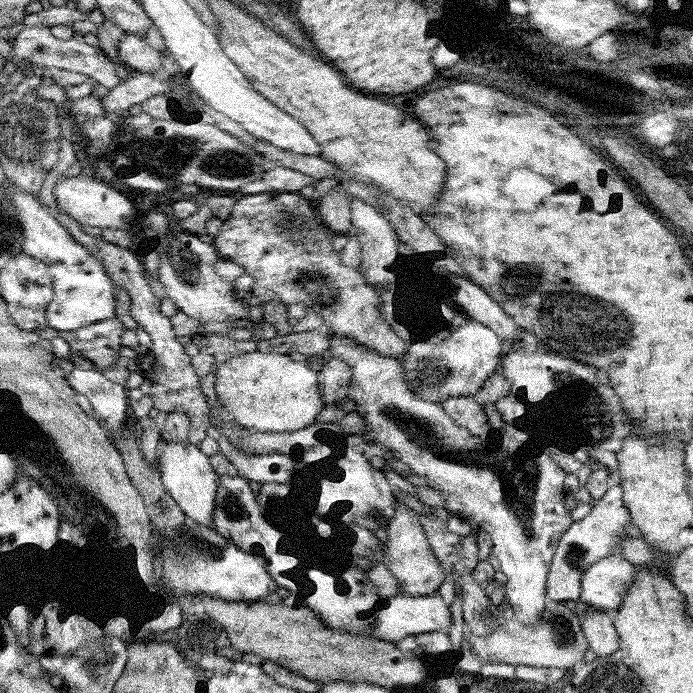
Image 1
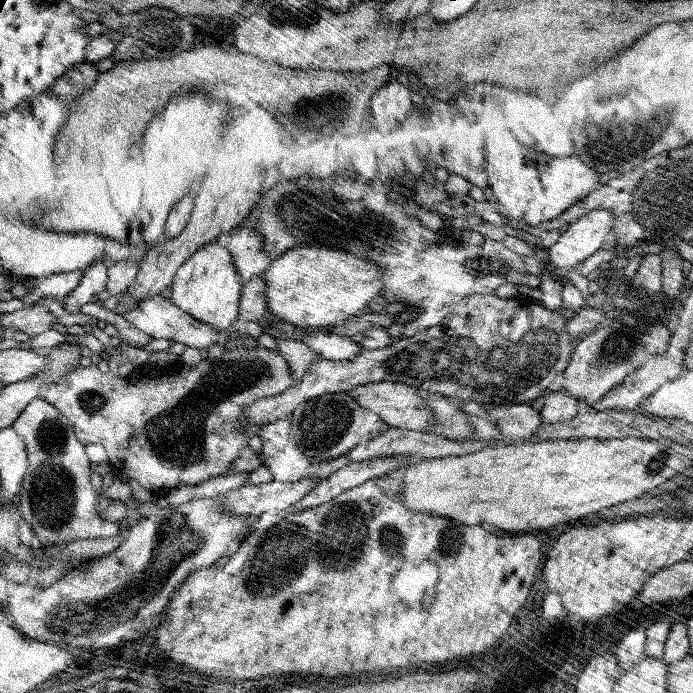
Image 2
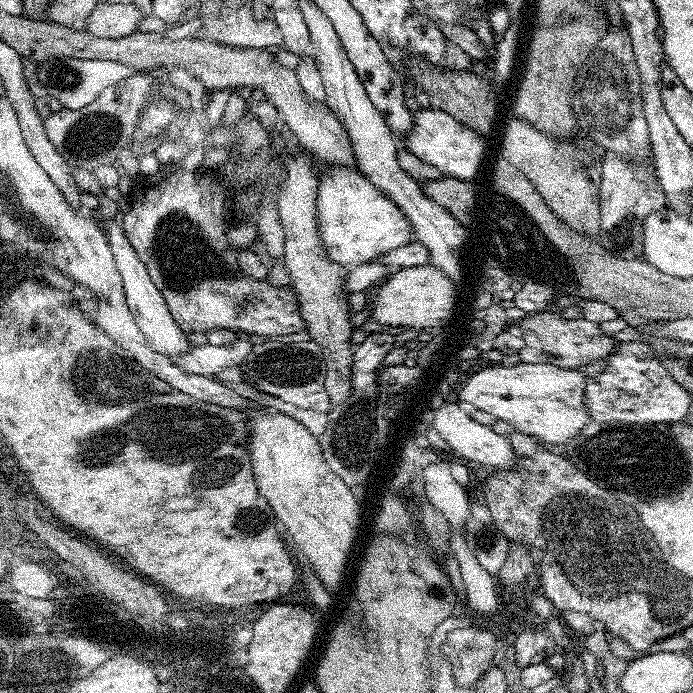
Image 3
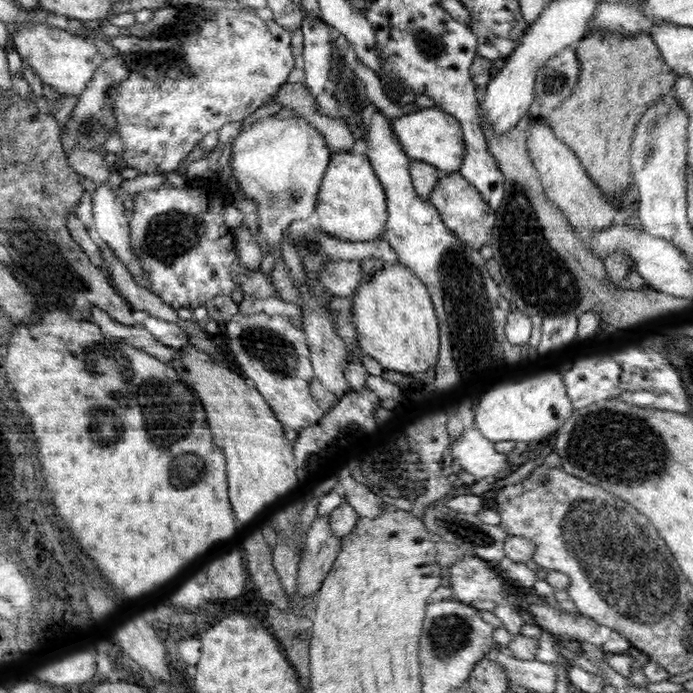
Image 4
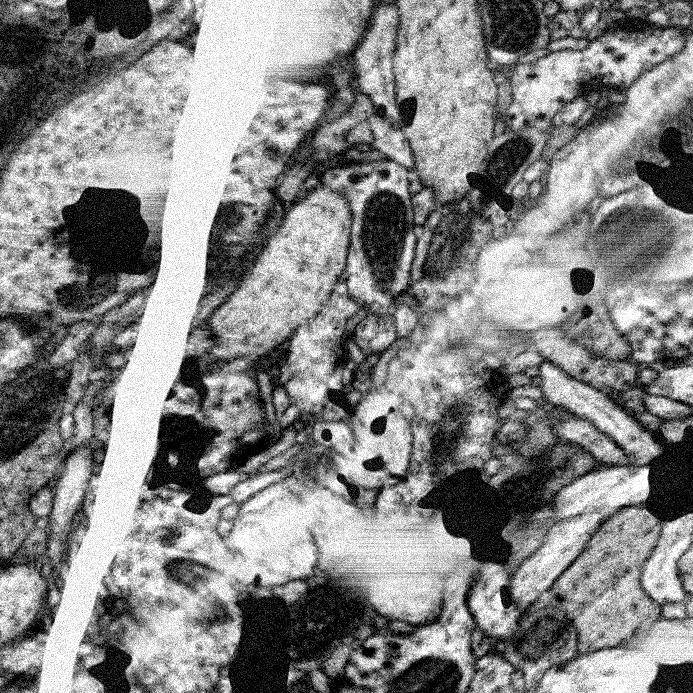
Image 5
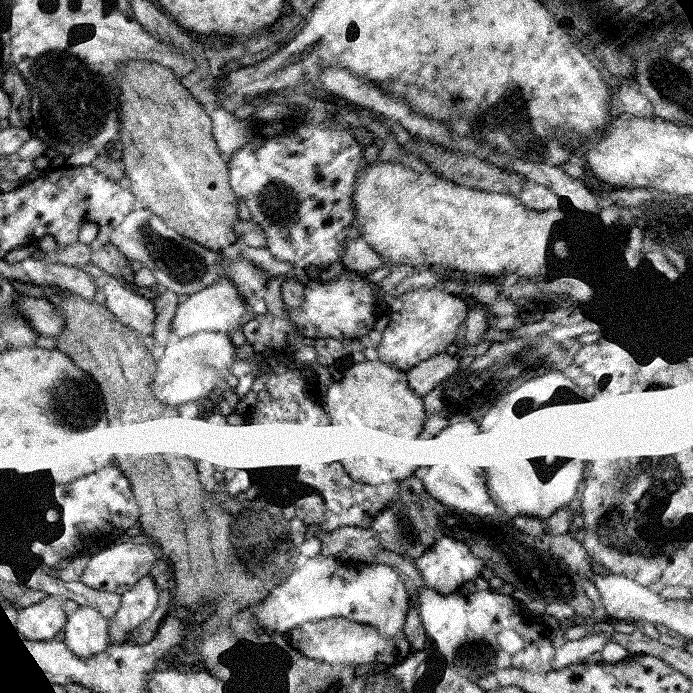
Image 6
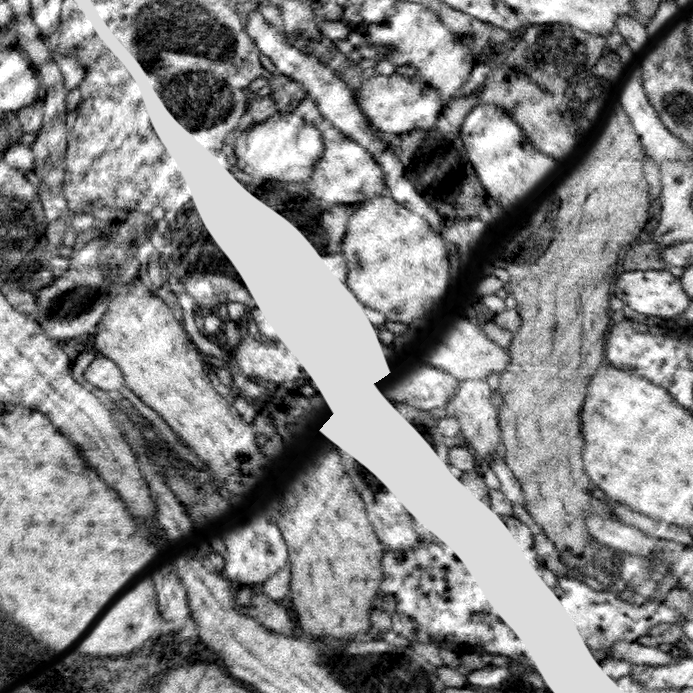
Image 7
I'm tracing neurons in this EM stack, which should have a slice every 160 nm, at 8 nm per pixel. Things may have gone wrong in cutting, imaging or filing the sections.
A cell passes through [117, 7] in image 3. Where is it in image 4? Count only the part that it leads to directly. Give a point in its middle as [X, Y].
[77, 0]

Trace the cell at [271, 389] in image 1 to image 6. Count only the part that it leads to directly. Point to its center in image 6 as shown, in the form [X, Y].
[372, 412]

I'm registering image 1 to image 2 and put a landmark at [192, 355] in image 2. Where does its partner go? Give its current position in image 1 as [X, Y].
[428, 476]

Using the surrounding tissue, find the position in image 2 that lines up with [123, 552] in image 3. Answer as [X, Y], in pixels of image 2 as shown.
[429, 663]

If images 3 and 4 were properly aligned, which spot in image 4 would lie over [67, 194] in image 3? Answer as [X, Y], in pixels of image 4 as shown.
[63, 199]

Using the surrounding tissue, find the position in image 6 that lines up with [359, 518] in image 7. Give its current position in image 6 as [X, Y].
[178, 217]

